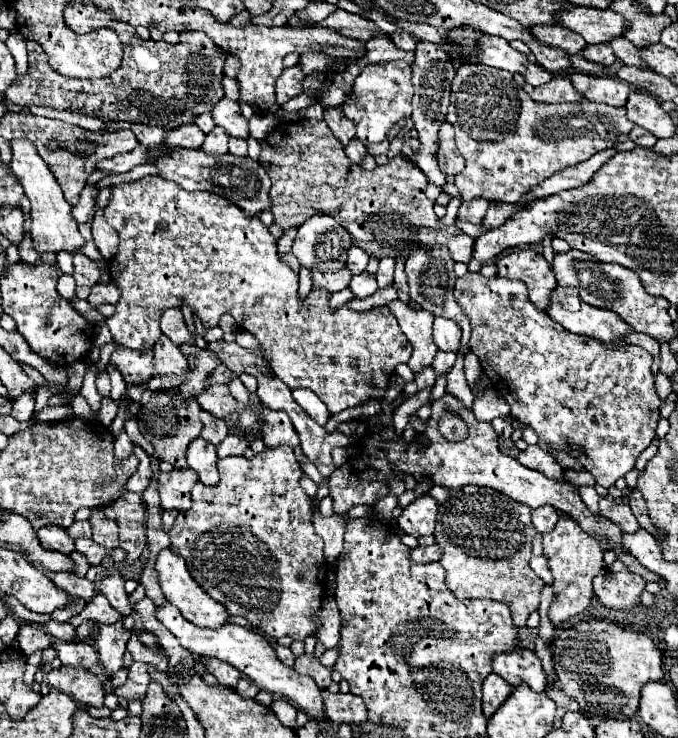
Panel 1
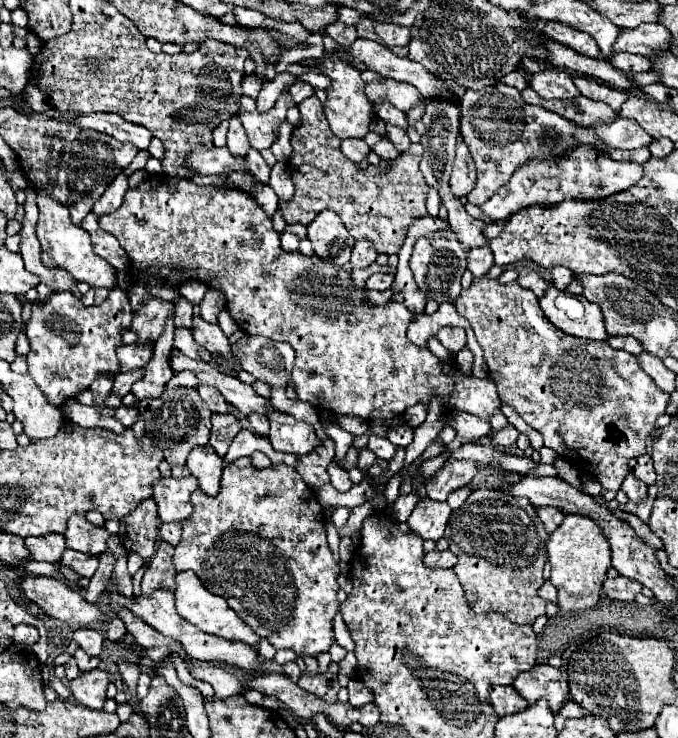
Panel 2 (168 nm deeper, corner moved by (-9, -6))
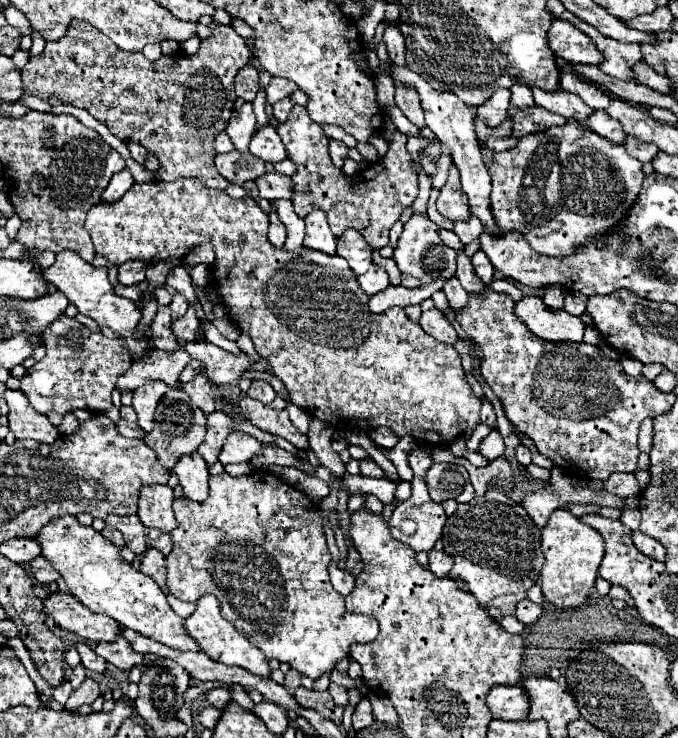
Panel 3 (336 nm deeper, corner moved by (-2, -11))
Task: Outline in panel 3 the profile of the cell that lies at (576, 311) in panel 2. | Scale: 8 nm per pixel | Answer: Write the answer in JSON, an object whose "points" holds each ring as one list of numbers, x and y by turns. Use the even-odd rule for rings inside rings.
{"points":[[523,297,515,303,515,315,545,341,583,341,585,325,563,309,549,309,539,297]]}

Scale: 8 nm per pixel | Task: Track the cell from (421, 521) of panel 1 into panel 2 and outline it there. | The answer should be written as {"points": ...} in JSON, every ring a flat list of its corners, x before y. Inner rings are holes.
{"points":[[427,497,422,499,422,502,412,510,412,514,408,518,408,526,422,540,436,542,444,536,444,528,446,528,446,522,450,518,450,512,452,510,448,508,446,501,431,500]]}

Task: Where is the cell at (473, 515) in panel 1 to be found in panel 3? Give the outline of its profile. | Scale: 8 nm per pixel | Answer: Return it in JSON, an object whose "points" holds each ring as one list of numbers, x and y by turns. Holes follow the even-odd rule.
{"points":[[489,487,483,497,457,505,457,511,447,517,443,527,445,553,453,557,451,577,467,583,469,591,497,621,513,615,527,591,537,583,543,565,541,529,533,523,527,511,509,499,503,491]]}

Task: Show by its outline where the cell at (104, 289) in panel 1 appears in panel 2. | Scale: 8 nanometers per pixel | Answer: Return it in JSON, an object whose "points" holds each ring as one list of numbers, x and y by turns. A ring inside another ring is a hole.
{"points":[[122,288,110,290,110,296,102,306,84,306,70,292,52,292,46,302,28,302,26,296,16,296,22,306,30,304,32,316,26,322,26,334,30,338,28,372,40,390,46,394,48,402,60,406,64,398,74,396,90,388,92,380,100,372,116,374,118,358,116,346,122,342,120,330,130,328,132,308,130,298]]}

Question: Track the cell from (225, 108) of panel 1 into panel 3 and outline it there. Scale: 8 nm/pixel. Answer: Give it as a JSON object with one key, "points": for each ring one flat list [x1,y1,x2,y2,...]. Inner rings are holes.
{"points":[[265,125,263,129,257,129,251,137,251,147,249,151,257,157,261,157,263,161,271,161,271,163,277,163,277,161,283,161,287,159,287,151,275,131,275,127,271,125]]}

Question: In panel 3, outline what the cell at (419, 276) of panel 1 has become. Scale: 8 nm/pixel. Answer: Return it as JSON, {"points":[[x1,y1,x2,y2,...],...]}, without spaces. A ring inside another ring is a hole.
{"points":[[413,213,411,219,403,225,403,233,397,245,393,247,393,261,397,263,401,273,419,277,423,285,433,279,449,279,455,275,455,251,443,245,439,237,439,227,427,215,421,213]]}

